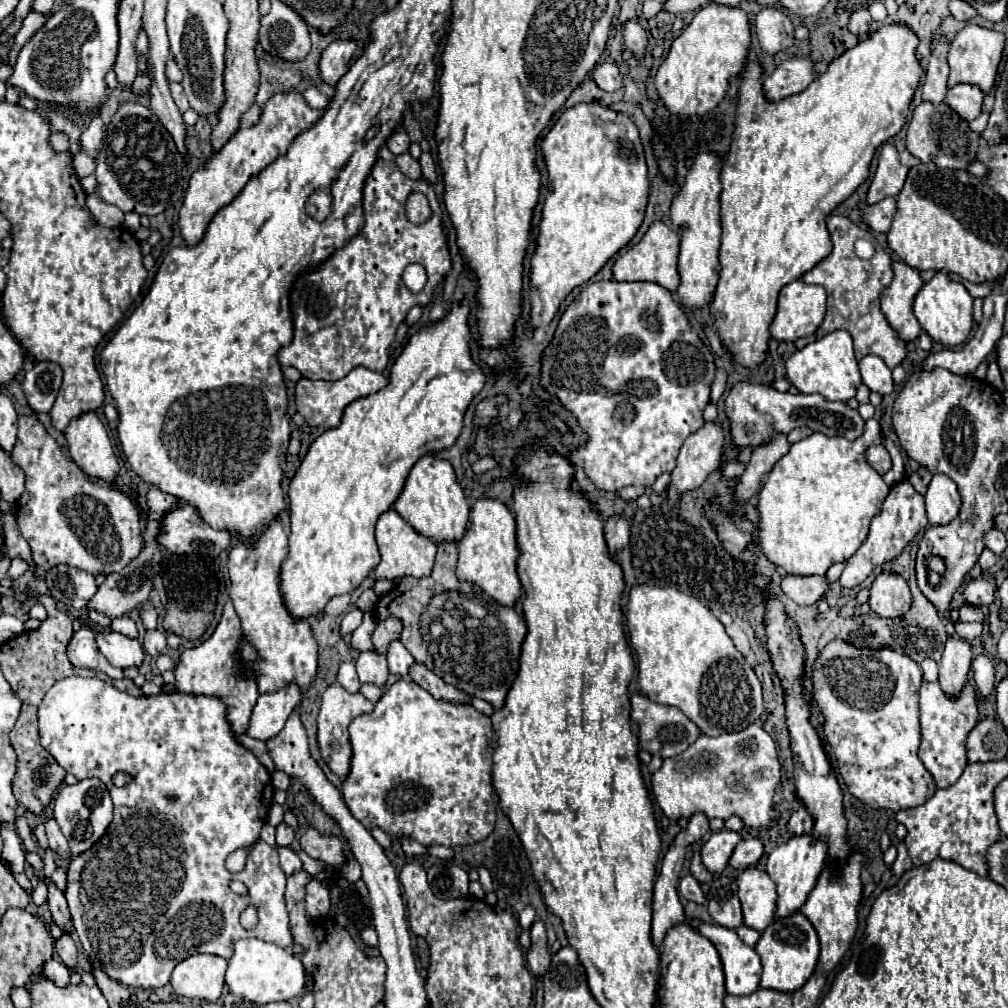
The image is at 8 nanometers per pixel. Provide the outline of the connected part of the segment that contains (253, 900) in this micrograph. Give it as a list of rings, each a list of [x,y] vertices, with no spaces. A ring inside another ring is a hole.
[[[71,676],[71,678],[65,678],[61,682],[57,682],[43,698],[41,706],[39,706],[39,736],[41,736],[41,746],[69,772],[73,774],[77,780],[83,780],[83,778],[101,778],[109,792],[111,792],[111,798],[113,798],[113,804],[115,804],[115,816],[113,816],[113,822],[109,824],[105,836],[85,854],[79,854],[79,856],[73,856],[71,862],[69,862],[69,870],[67,870],[67,892],[65,892],[65,898],[69,902],[69,910],[71,910],[71,920],[73,920],[73,926],[75,926],[75,934],[79,936],[81,940],[81,946],[83,950],[87,952],[89,960],[103,968],[103,972],[125,984],[125,986],[131,986],[131,988],[161,988],[169,982],[171,978],[171,972],[173,968],[185,960],[187,956],[193,956],[193,954],[217,954],[221,958],[231,958],[233,954],[233,946],[237,940],[241,938],[261,938],[265,942],[273,942],[281,948],[289,948],[293,944],[293,936],[289,932],[289,912],[287,912],[287,906],[285,906],[285,874],[279,866],[279,854],[277,854],[277,848],[275,846],[269,846],[265,842],[261,842],[259,838],[259,832],[265,824],[265,816],[267,816],[267,810],[271,806],[271,798],[273,798],[273,784],[271,784],[271,776],[267,774],[265,766],[247,750],[243,748],[227,718],[225,718],[225,706],[213,698],[213,696],[195,696],[195,694],[183,694],[183,692],[173,692],[173,694],[157,694],[157,696],[139,696],[139,698],[133,698],[125,692],[119,692],[109,680],[101,680],[101,678],[81,678],[81,676]],[[115,772],[129,772],[133,774],[133,780],[125,786],[125,788],[117,788],[113,782],[111,782],[111,776]],[[249,844],[255,844],[253,850],[249,852],[249,858],[247,858],[247,864],[243,868],[243,872],[239,874],[231,874],[227,868],[225,868],[225,858],[237,850],[237,848],[243,848],[243,846],[249,846]],[[233,880],[241,880],[247,888],[249,888],[249,896],[237,896],[235,892],[231,892],[229,884]],[[247,906],[255,906],[257,908],[257,926],[253,930],[245,930],[239,926],[239,914],[247,908]]]

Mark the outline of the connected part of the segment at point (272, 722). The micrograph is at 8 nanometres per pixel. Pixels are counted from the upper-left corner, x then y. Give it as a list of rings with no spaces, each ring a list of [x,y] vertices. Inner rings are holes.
[[[287,684],[273,694],[259,694],[257,706],[253,706],[253,718],[249,718],[247,736],[263,742],[277,736],[301,698],[297,684]]]

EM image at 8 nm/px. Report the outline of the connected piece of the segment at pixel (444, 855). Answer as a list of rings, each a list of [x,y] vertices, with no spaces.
[[[433,845],[427,848],[429,855],[437,857],[439,859],[448,861],[454,857],[454,851],[452,848],[443,845]]]

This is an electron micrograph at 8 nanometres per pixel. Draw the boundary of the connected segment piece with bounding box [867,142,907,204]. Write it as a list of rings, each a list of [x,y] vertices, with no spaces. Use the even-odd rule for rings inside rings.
[[[883,144],[879,154],[879,166],[867,192],[867,202],[875,204],[887,196],[897,196],[905,184],[907,168],[899,164],[899,154],[893,144]]]

